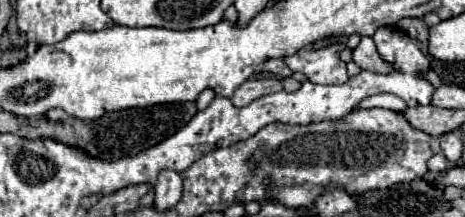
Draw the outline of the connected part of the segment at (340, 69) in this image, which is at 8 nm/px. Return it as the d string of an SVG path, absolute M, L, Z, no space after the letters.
M329 44L321 50L313 50L313 46L305 46L293 56L285 56L285 64L293 72L303 72L307 80L315 84L345 84L349 80L345 62L339 58L339 52L345 44Z

